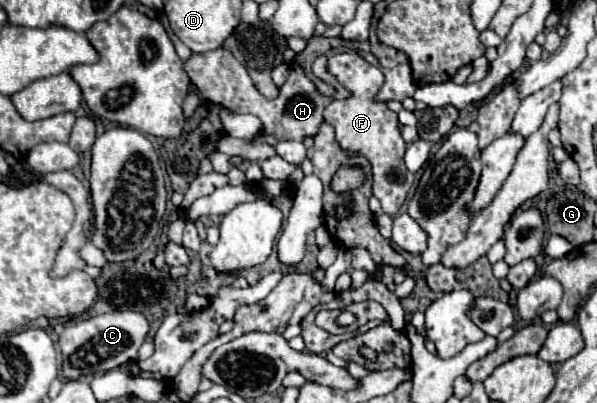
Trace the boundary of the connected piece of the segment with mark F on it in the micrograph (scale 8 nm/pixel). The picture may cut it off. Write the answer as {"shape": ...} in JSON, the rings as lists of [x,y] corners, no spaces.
{"shape":[[[341,53],[329,59],[329,71],[337,75],[339,83],[343,83],[353,97],[343,101],[331,101],[325,107],[325,121],[331,123],[337,131],[337,141],[345,151],[359,151],[365,155],[373,169],[373,195],[381,201],[383,211],[387,215],[397,215],[401,205],[407,199],[407,191],[413,185],[413,173],[405,167],[403,155],[405,155],[407,144],[401,139],[397,115],[387,109],[385,103],[373,101],[375,93],[383,85],[383,73],[379,67],[367,65],[361,57]]]}

